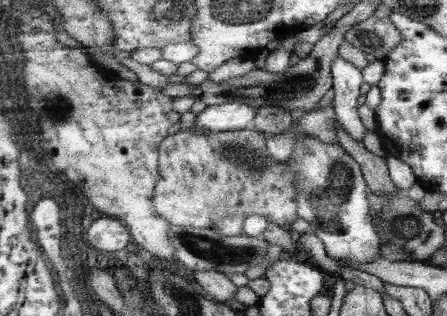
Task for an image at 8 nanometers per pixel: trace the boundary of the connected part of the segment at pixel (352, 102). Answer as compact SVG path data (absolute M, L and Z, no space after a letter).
M338 56L330 68L332 88L335 96L332 99L335 119L352 139L362 141L366 127L358 116L358 97L362 87L363 74L358 67Z

